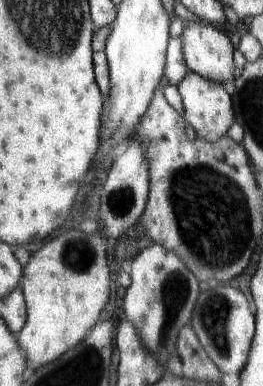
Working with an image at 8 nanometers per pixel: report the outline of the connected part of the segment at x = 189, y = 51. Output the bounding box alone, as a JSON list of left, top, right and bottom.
[180,20,235,95]

